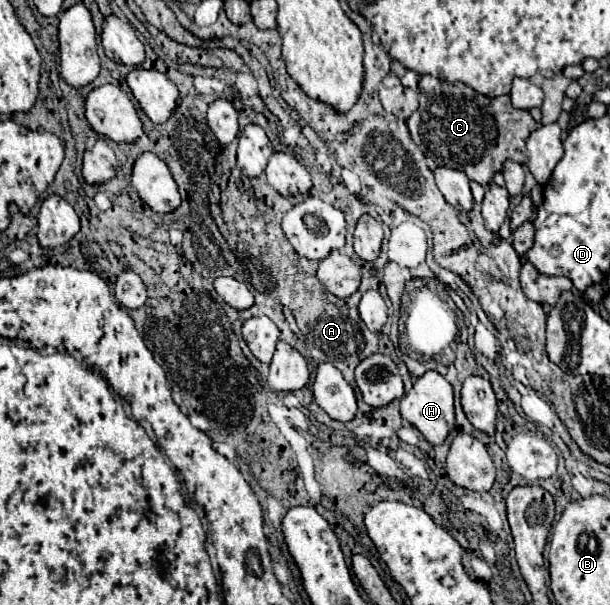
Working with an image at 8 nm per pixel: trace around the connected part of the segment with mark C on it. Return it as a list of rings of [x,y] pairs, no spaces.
[[[421,76],[419,80],[419,114],[425,154],[437,166],[461,170],[483,186],[491,182],[491,176],[503,168],[507,158],[519,164],[527,162],[525,142],[537,128],[527,110],[513,108],[509,96],[487,98],[461,82],[445,82],[433,76]]]

